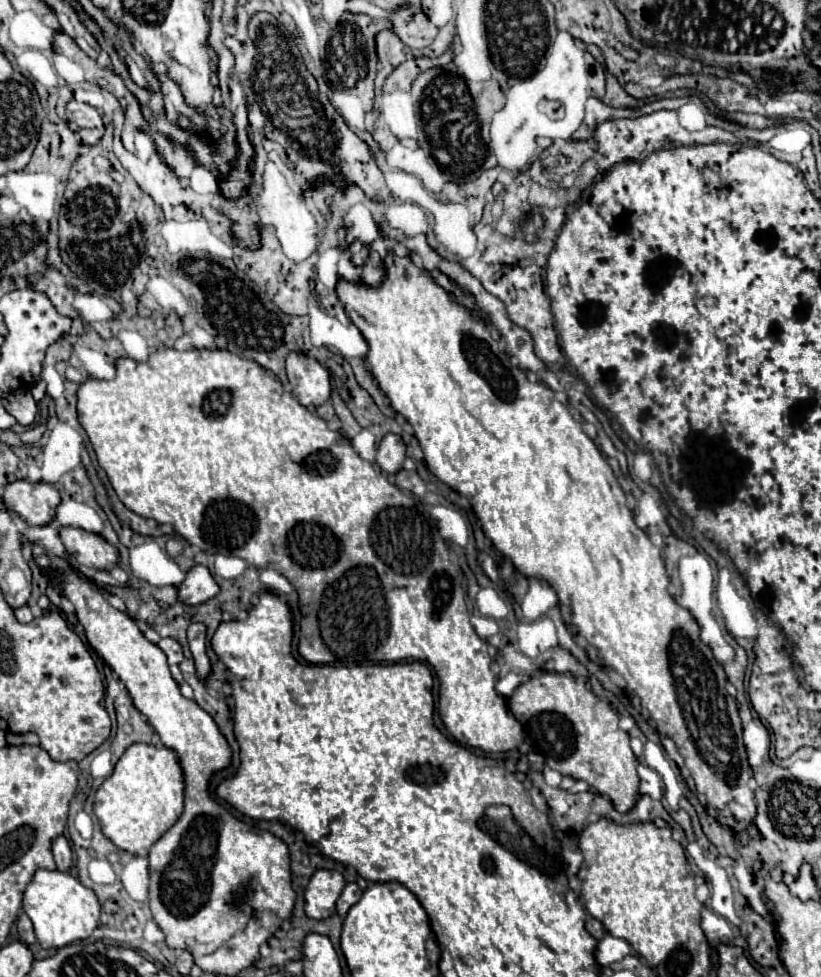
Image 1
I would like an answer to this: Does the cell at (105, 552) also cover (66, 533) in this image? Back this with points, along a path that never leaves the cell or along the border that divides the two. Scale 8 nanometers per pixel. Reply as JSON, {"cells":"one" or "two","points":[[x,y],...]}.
{"cells":"one","points":[[100,549],[78,539]]}

